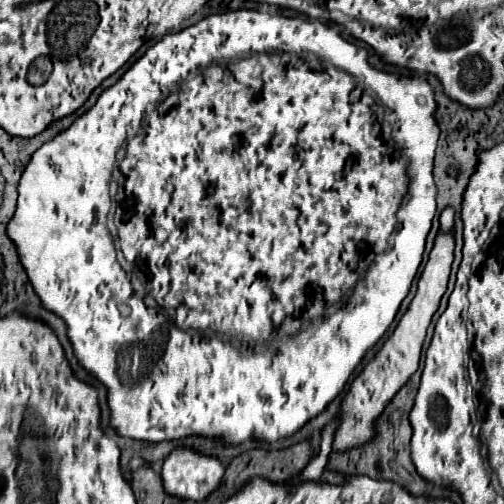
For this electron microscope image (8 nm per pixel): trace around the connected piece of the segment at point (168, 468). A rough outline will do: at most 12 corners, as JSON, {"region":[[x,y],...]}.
{"region":[[177,448],[161,468],[165,494],[201,502],[225,464]]}

